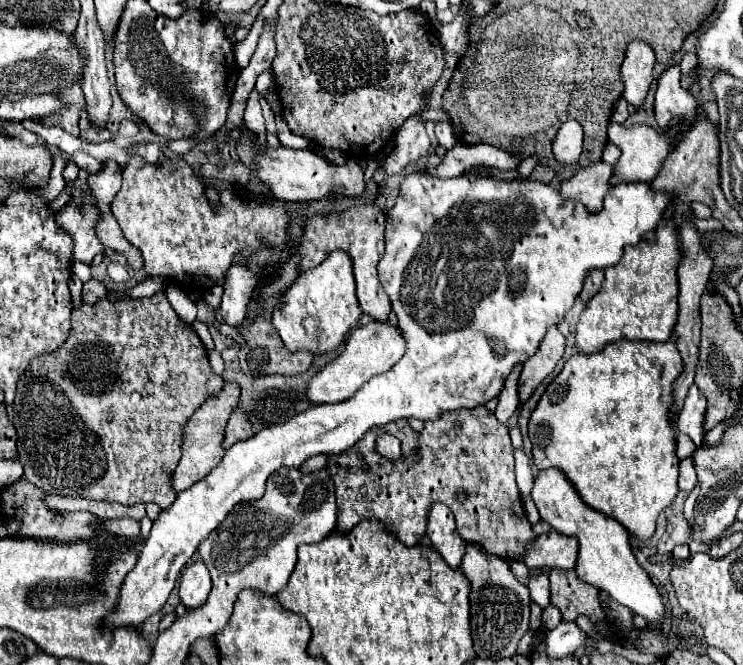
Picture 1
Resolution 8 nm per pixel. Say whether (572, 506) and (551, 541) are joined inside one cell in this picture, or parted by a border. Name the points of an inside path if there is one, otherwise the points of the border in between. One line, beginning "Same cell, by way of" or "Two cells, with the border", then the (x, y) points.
Two cells, with the border (552, 529), (557, 530), (558, 532), (561, 532), (565, 535), (577, 536), (577, 539), (579, 540), (579, 552), (575, 570)

